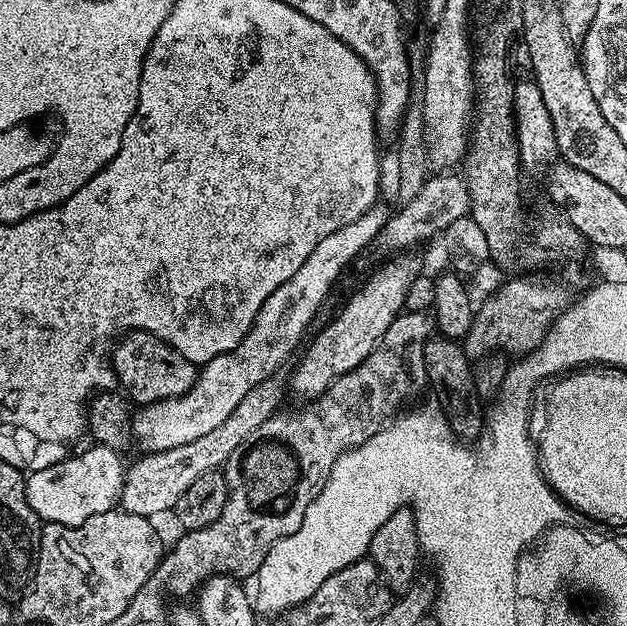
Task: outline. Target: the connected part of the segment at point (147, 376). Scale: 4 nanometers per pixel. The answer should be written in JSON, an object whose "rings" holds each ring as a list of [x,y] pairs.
{"rings":[[[136,328],[118,339],[109,357],[111,365],[115,367],[115,377],[122,393],[132,403],[139,402],[135,404],[140,407],[181,397],[189,392],[189,388],[193,388],[197,377],[196,363],[181,356],[181,352],[173,349],[168,342],[153,337],[142,328]]]}

